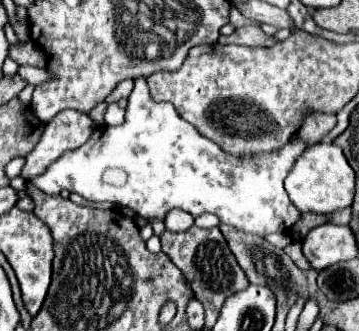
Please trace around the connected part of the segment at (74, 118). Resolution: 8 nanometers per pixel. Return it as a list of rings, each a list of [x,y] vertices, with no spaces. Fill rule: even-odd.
[[[72,109],[60,111],[52,121],[44,125],[40,141],[34,151],[26,155],[26,165],[22,167],[20,175],[28,181],[30,177],[44,173],[44,167],[60,157],[60,153],[80,147],[84,141],[88,141],[92,129],[94,123],[86,113],[78,113]]]

